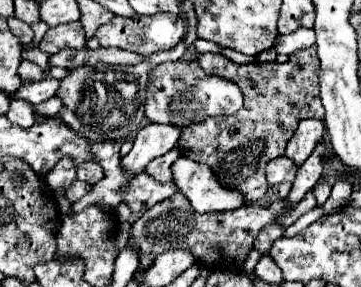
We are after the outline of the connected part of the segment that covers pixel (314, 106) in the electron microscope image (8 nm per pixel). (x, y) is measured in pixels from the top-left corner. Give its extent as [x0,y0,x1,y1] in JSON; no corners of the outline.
[179,45,323,203]

